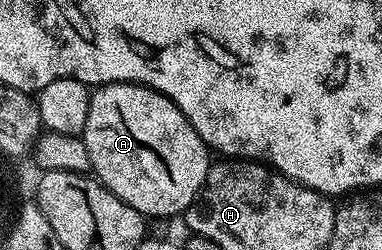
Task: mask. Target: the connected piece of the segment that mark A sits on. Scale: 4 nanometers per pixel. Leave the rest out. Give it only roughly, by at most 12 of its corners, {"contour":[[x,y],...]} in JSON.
{"contour":[[90,93],[93,175],[147,218],[178,216],[212,163],[164,94]]}

